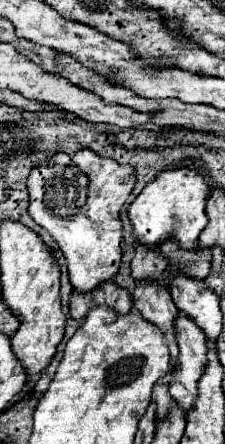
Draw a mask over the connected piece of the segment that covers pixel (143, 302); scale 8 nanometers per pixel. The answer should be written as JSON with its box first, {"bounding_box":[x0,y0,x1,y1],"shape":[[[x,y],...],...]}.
{"bounding_box":[133,283,177,361],"shape":[[[137,283],[133,291],[135,299],[135,309],[151,323],[155,323],[167,339],[169,351],[171,351],[171,361],[177,359],[177,343],[175,343],[175,317],[177,317],[177,307],[169,295],[169,289],[161,283]]]}

